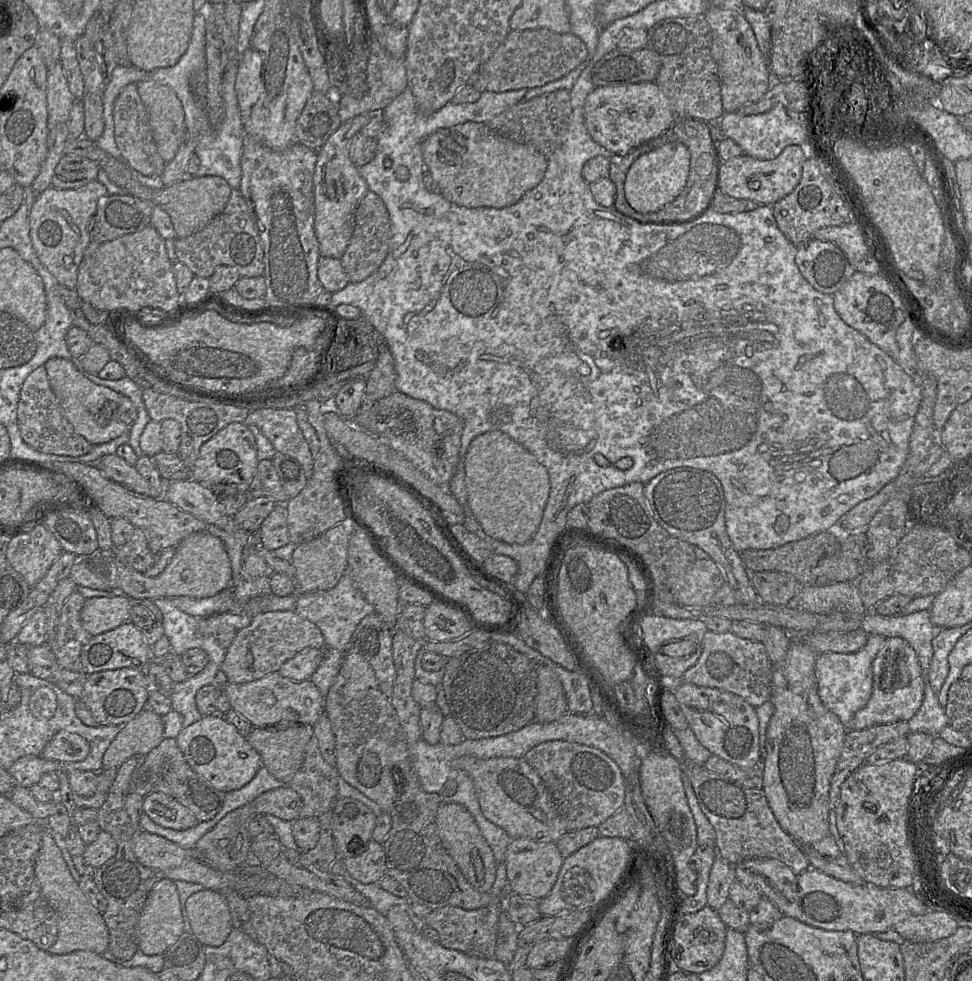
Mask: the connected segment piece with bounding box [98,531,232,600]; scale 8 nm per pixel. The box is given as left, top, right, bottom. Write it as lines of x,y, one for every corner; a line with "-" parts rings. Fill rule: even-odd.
207,531
193,533
181,541
165,569
155,577
145,576
123,564
110,553
104,556
104,560
98,562
98,566
108,570
111,588
109,591
117,591
130,599
172,599
181,596
208,598
229,587
232,580
231,562
223,542

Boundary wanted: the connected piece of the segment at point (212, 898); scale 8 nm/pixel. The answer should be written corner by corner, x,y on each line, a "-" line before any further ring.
204,889
186,901
191,933
204,946
221,946
228,938
232,917
224,894

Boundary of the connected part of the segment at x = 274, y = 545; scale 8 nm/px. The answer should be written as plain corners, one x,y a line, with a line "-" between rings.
276,503
261,523
259,537
263,546
273,551
290,543
287,526
287,509
284,503

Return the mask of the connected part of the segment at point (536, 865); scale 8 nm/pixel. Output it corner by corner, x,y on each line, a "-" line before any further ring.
529,838
512,839
504,856
508,890
512,894
536,900
544,898
555,884
563,861
555,842
539,842

